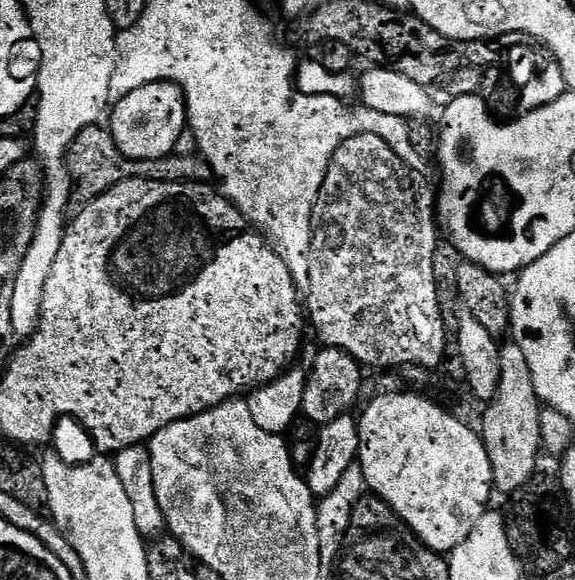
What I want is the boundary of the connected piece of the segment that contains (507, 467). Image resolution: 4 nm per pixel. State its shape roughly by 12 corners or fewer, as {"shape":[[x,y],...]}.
{"shape":[[499,352],[483,414],[491,481],[522,491],[537,471],[541,403],[525,352]]}

